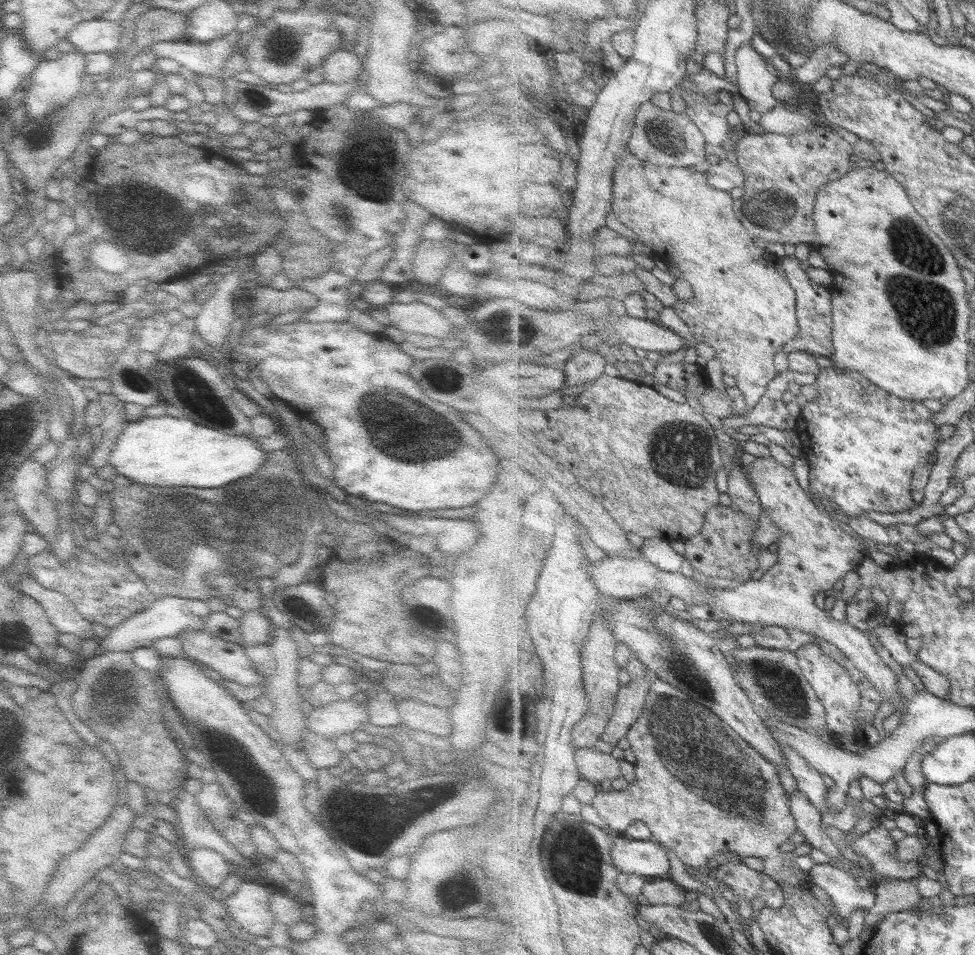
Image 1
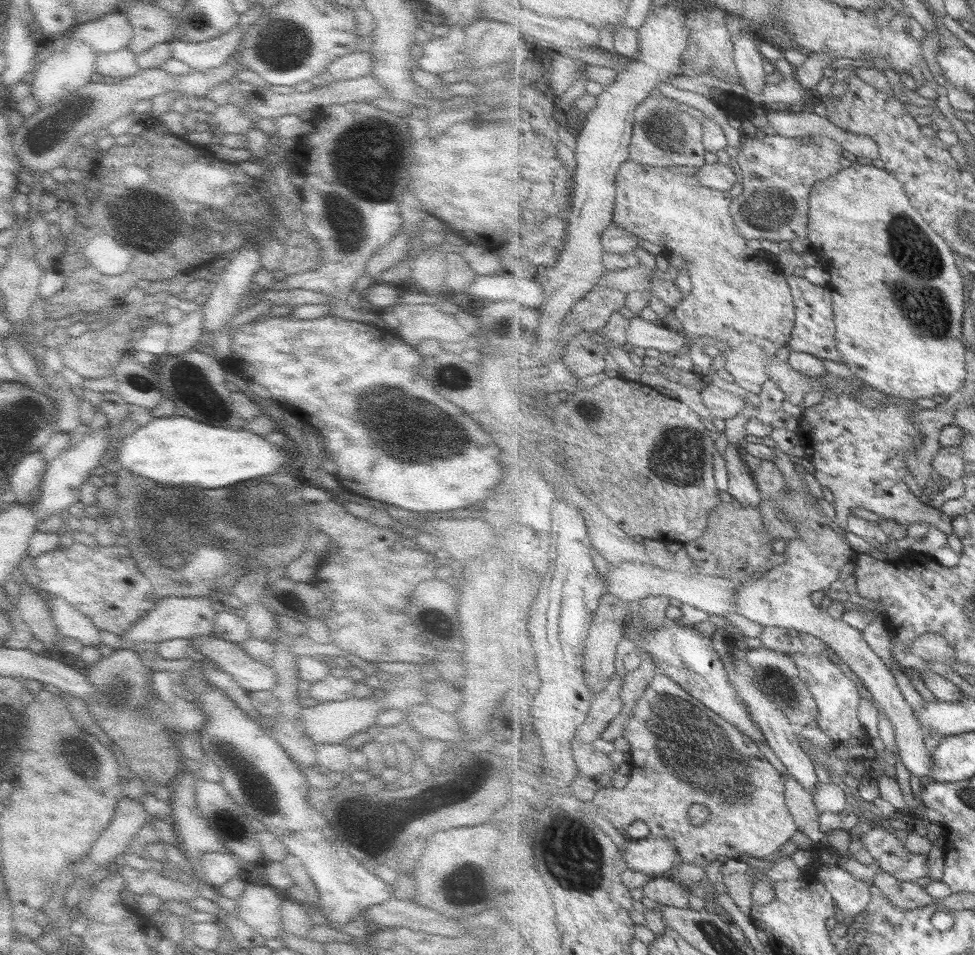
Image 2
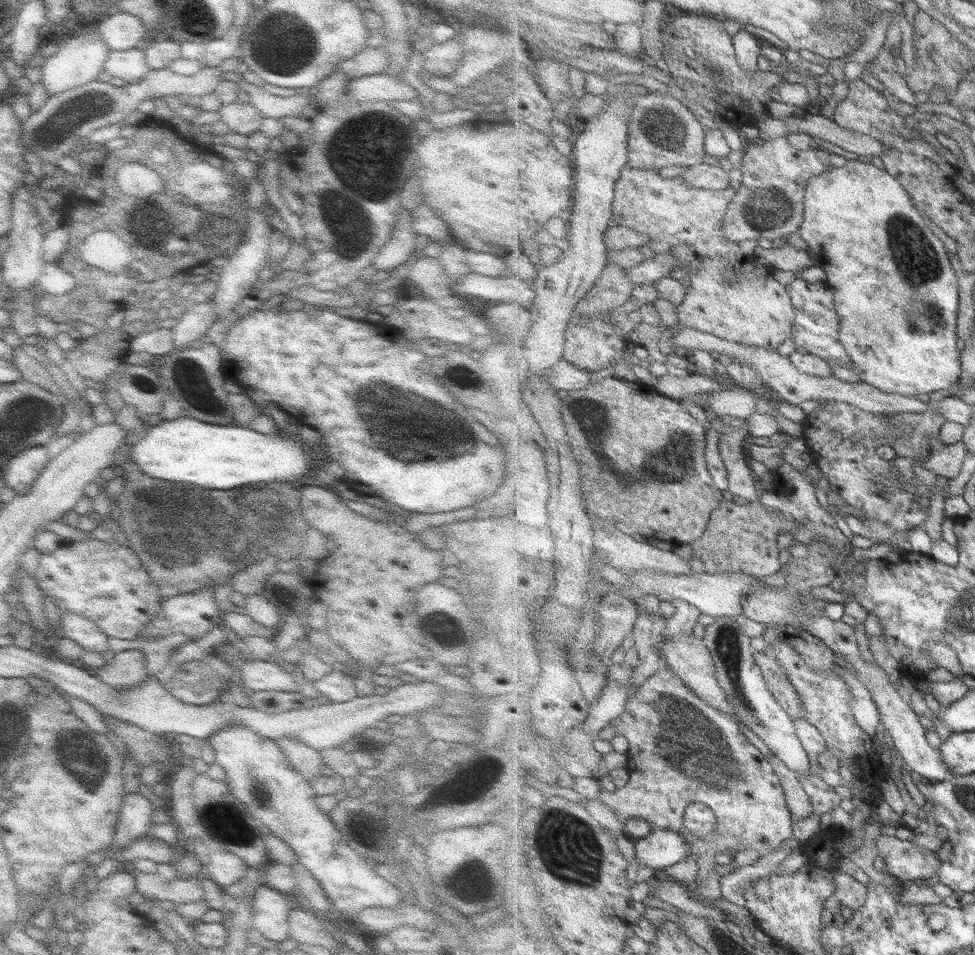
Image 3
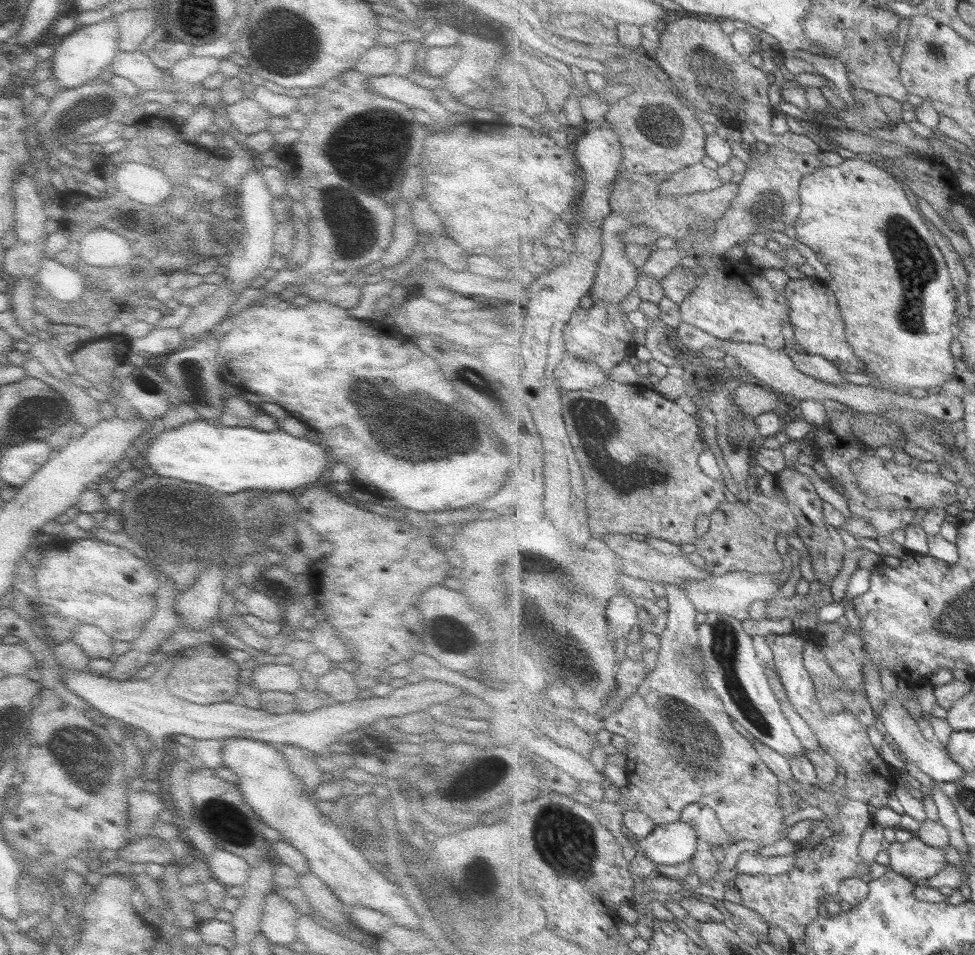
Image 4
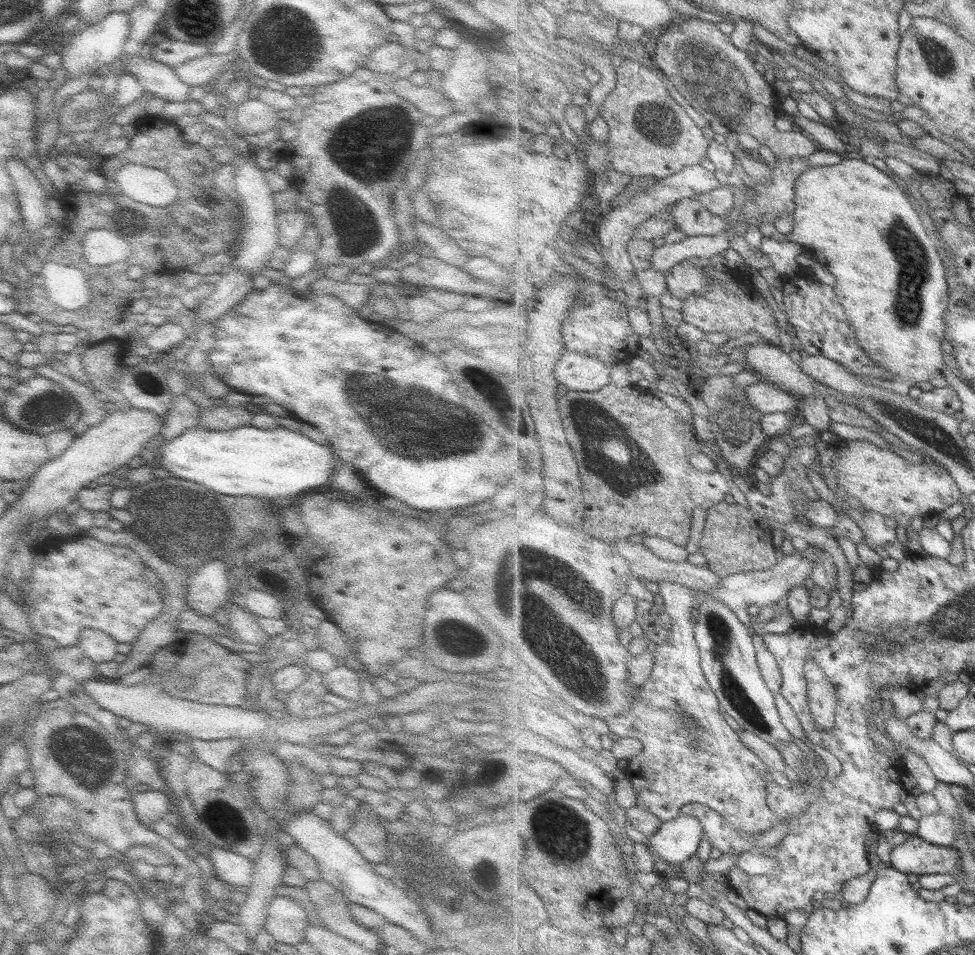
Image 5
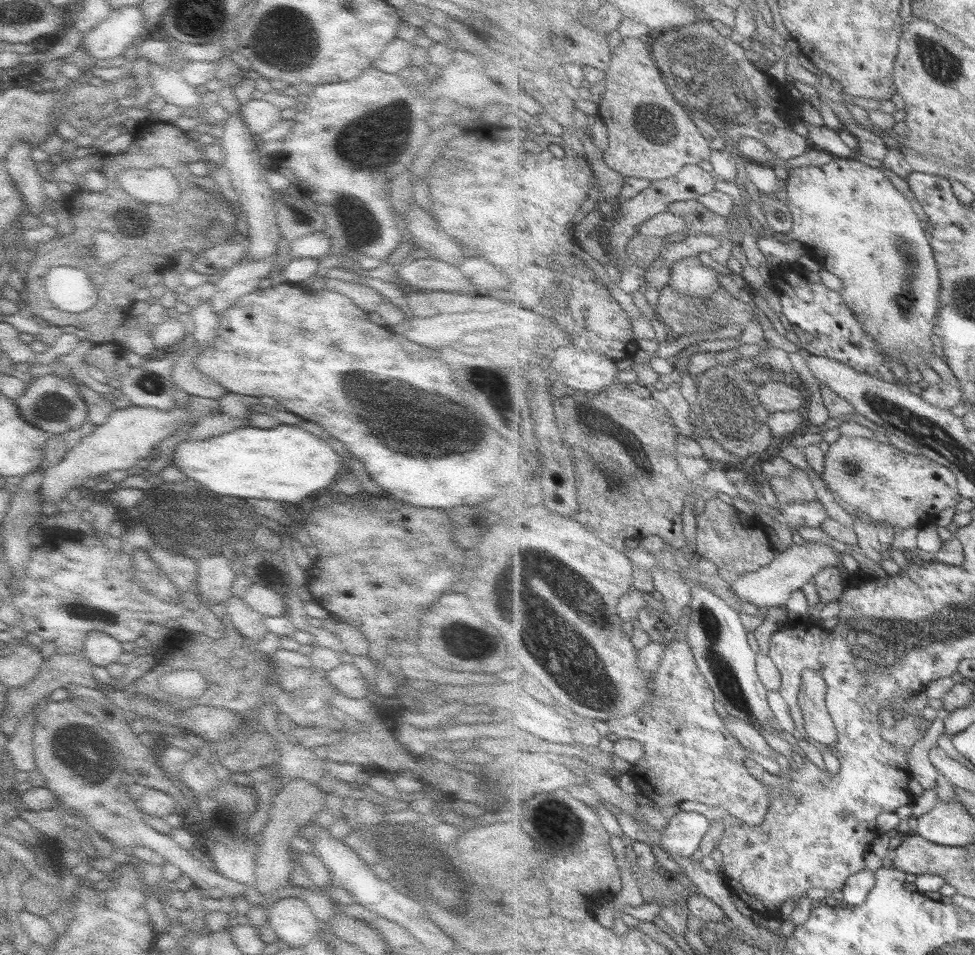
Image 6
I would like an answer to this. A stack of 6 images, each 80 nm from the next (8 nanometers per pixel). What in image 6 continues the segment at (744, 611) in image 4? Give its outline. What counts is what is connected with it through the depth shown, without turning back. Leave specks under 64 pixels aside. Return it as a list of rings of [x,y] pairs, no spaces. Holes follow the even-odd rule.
[[[831,539],[822,542],[804,542],[802,545],[791,546],[787,550],[781,550],[776,559],[769,565],[761,567],[755,572],[740,576],[732,585],[732,591],[738,604],[750,602],[759,608],[771,608],[786,604],[789,597],[796,590],[801,590],[807,582],[813,582],[817,573],[828,566],[837,566],[837,552],[832,548]]]

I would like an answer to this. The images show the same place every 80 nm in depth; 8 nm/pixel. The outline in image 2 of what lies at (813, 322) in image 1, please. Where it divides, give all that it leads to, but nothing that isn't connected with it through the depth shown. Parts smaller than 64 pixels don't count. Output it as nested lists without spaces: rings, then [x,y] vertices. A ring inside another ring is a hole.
[[[795,267],[783,268],[788,279],[794,301],[796,302],[796,324],[792,328],[792,337],[788,347],[793,352],[806,352],[816,355],[821,360],[833,360],[841,363],[839,347],[836,345],[836,321],[833,319],[833,304],[831,304],[831,290],[809,282],[803,276],[795,274]]]

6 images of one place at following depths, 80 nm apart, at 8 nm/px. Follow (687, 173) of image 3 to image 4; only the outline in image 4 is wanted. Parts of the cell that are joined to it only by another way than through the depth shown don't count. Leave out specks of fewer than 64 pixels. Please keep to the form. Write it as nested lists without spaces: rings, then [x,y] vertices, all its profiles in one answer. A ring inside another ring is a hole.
[[[702,163],[685,167],[671,174],[661,182],[660,192],[664,195],[684,195],[696,192],[707,192],[723,186],[717,169],[707,168]]]

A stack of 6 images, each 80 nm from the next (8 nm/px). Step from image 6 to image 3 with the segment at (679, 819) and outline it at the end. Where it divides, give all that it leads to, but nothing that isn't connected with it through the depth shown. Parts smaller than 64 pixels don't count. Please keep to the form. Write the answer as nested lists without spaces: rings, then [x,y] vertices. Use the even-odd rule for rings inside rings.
[[[655,830],[649,836],[634,841],[635,861],[656,873],[689,858],[692,854],[690,850],[684,836],[676,830]]]

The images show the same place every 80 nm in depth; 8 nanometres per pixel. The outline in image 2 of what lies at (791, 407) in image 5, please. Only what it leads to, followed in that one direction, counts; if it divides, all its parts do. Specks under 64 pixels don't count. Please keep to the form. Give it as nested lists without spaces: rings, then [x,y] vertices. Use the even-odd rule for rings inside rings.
[[[712,382],[701,393],[702,401],[717,423],[732,419],[747,406],[745,398],[725,391],[719,382]]]

